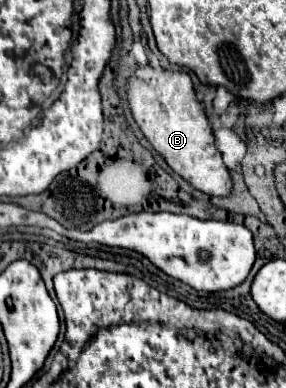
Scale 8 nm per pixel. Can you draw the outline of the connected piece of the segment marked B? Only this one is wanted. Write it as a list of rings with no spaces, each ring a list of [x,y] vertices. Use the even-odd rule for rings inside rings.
[[[139,66],[129,80],[129,104],[135,122],[143,130],[151,146],[165,158],[169,168],[187,180],[195,190],[209,196],[229,196],[233,182],[221,152],[215,146],[213,128],[201,102],[195,96],[191,78],[187,72],[153,70],[151,66]]]

